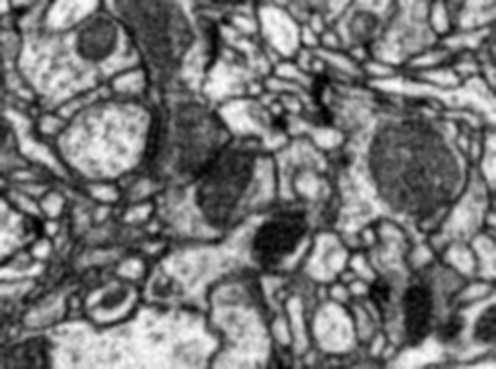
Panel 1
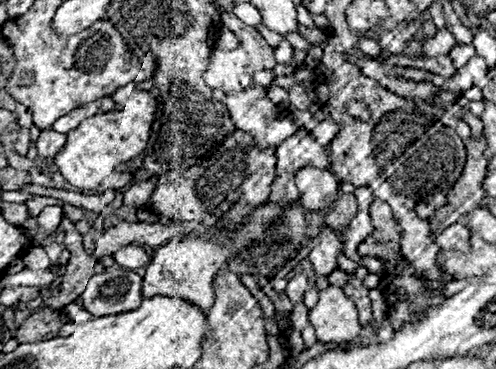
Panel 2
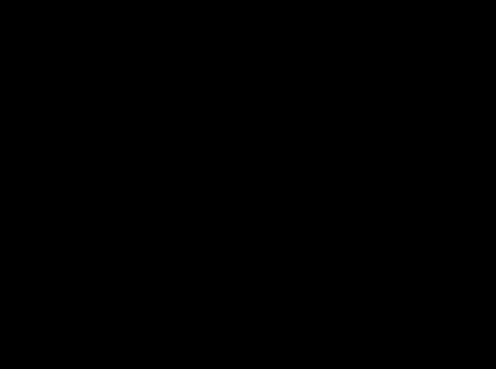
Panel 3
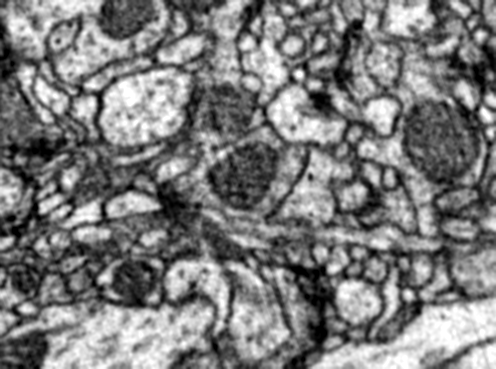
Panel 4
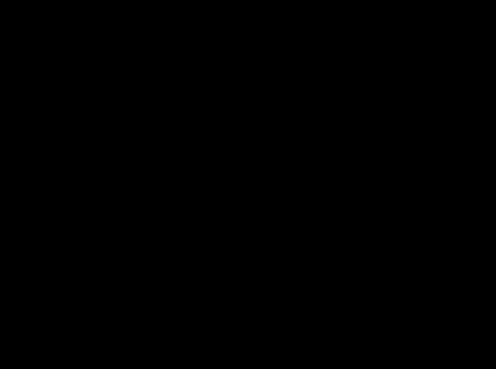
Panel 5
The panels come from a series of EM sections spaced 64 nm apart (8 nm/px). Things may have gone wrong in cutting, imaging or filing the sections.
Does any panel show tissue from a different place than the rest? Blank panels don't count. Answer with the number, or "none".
none

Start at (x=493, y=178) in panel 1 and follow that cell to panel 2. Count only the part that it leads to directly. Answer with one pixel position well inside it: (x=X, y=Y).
(x=495, y=127)

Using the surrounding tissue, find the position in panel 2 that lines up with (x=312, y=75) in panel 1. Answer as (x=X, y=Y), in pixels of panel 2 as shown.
(x=314, y=63)

